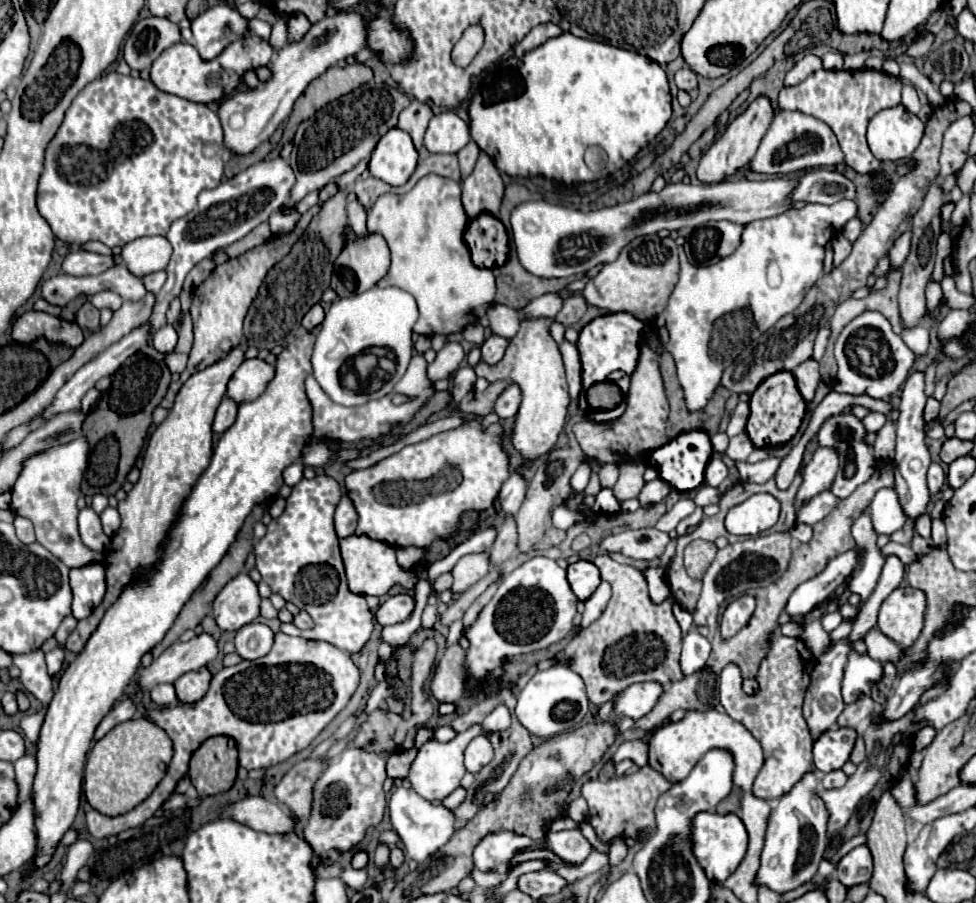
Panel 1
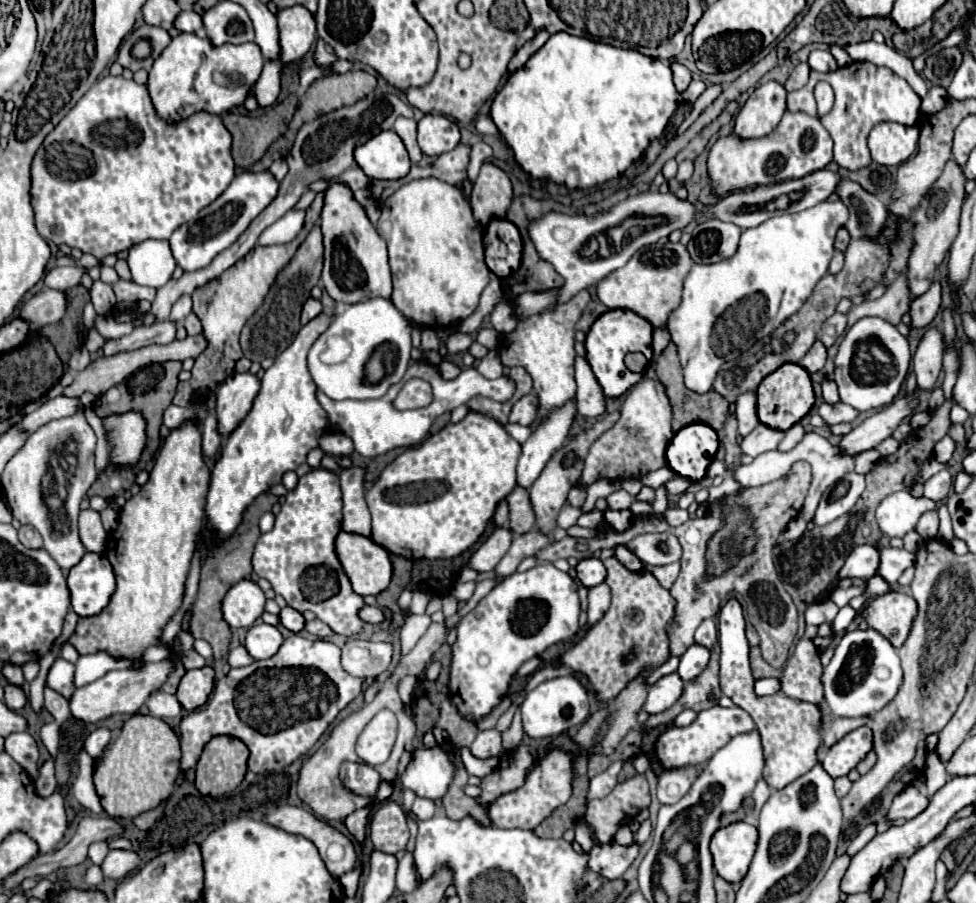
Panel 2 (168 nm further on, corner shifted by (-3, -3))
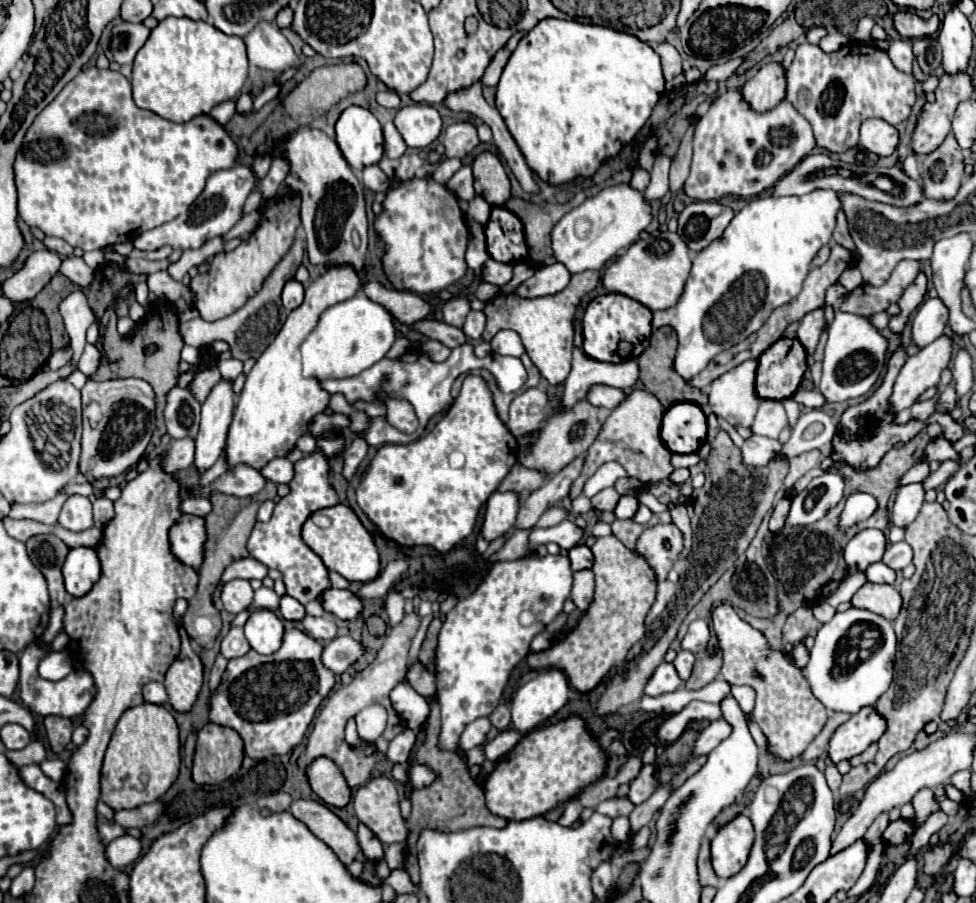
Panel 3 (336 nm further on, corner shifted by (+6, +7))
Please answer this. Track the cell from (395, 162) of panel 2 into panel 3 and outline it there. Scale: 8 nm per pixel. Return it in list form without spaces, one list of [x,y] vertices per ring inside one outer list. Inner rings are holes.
[[[345,108],[335,124],[335,140],[347,164],[355,170],[363,170],[383,158],[381,124],[367,108]]]

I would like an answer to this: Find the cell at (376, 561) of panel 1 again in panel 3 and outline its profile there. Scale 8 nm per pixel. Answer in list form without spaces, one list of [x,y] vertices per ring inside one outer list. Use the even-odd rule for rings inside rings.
[[[345,504],[323,508],[323,510],[315,512],[313,516],[309,516],[301,528],[301,536],[303,536],[303,542],[315,554],[321,556],[323,564],[329,570],[339,572],[349,582],[371,582],[379,574],[379,552],[375,548],[373,536],[365,530],[361,520],[357,518],[357,514]],[[315,516],[325,516],[329,520],[329,524],[319,526],[315,522]]]

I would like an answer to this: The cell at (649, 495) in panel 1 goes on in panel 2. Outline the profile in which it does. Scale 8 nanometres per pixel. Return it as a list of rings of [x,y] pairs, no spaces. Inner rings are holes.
[[[672,478],[670,482],[666,482],[664,486],[666,486],[666,492],[668,494],[684,494],[686,490],[688,490],[688,486],[690,486],[692,482],[688,480],[688,478]]]

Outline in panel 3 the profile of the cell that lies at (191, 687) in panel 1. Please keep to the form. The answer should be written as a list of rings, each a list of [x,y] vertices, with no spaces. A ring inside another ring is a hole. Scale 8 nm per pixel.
[[[179,624],[179,634],[181,634],[181,654],[167,670],[165,688],[171,706],[177,712],[189,712],[203,686],[203,664],[199,656],[191,650],[189,636],[183,624]]]

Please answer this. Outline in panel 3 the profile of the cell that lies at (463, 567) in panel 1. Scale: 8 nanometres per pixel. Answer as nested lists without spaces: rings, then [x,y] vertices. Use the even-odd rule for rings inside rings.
[[[495,492],[487,500],[485,508],[485,522],[483,522],[483,536],[491,542],[493,538],[505,534],[509,528],[515,526],[515,518],[521,506],[521,498],[517,492]]]

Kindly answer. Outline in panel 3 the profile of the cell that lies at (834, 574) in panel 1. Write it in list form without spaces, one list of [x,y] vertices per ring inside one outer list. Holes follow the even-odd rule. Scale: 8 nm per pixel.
[[[861,530],[849,540],[845,548],[845,562],[857,570],[865,570],[875,562],[881,562],[885,544],[887,538],[881,530]]]

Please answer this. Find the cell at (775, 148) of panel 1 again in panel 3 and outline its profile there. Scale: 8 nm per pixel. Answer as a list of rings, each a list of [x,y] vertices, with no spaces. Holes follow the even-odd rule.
[[[741,88],[727,90],[713,100],[713,104],[703,116],[697,116],[693,134],[693,162],[683,192],[693,200],[719,200],[723,196],[759,196],[767,188],[773,188],[775,182],[781,180],[785,174],[789,174],[805,156],[811,154],[813,148],[815,140],[809,122],[787,100],[783,100],[773,110],[759,114],[747,104]]]

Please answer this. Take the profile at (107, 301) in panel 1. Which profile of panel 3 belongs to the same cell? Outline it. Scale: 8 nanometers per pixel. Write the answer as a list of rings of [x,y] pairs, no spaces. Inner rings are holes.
[[[77,256],[63,258],[59,272],[79,286],[89,286],[93,280],[93,270],[83,262],[83,258],[77,258]]]

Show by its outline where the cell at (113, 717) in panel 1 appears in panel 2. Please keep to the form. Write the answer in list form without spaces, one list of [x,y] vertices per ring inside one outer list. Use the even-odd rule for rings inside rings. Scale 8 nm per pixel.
[[[102,726],[102,728],[96,728],[94,732],[88,734],[88,738],[84,742],[84,750],[96,760],[102,754],[104,746],[108,746],[108,742],[110,742],[110,730]]]

